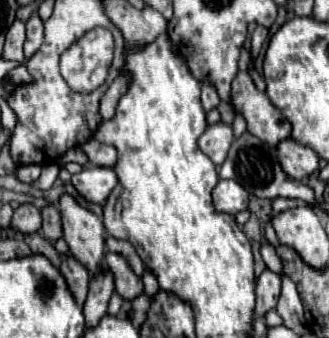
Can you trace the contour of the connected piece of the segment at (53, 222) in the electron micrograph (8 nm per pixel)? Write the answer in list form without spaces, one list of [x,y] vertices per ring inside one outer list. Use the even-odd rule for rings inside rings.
[[[46,206],[42,210],[42,232],[52,242],[56,242],[58,238],[62,238],[62,222],[60,222],[58,208]]]

